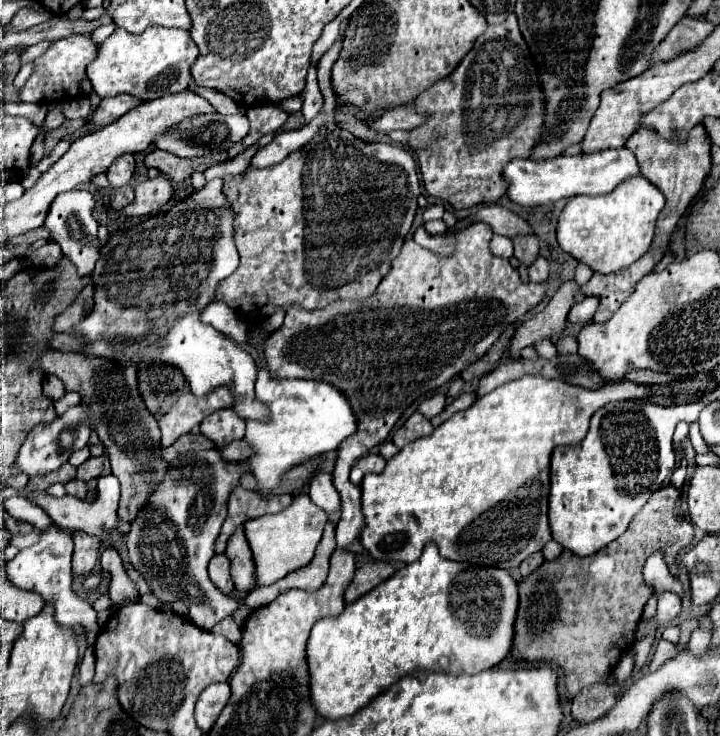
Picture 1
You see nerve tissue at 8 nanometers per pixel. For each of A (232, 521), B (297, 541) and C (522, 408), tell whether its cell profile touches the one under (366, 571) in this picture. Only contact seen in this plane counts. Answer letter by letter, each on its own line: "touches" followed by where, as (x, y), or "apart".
A: apart
B: apart
C: touches (382, 560)

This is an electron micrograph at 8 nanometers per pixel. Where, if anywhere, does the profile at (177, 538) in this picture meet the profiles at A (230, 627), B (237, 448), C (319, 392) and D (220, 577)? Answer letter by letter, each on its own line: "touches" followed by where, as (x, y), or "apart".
A: touches (219, 622)
B: touches (224, 459)
C: touches (245, 465)
D: touches (212, 581)

